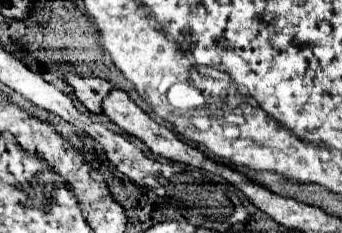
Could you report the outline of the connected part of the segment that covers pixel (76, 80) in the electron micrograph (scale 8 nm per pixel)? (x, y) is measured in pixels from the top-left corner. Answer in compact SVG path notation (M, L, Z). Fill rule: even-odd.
M64 74L66 84L70 84L74 88L76 98L94 114L100 114L100 102L102 98L112 90L112 84L102 80L102 78L94 78L94 76L80 76L80 74Z

